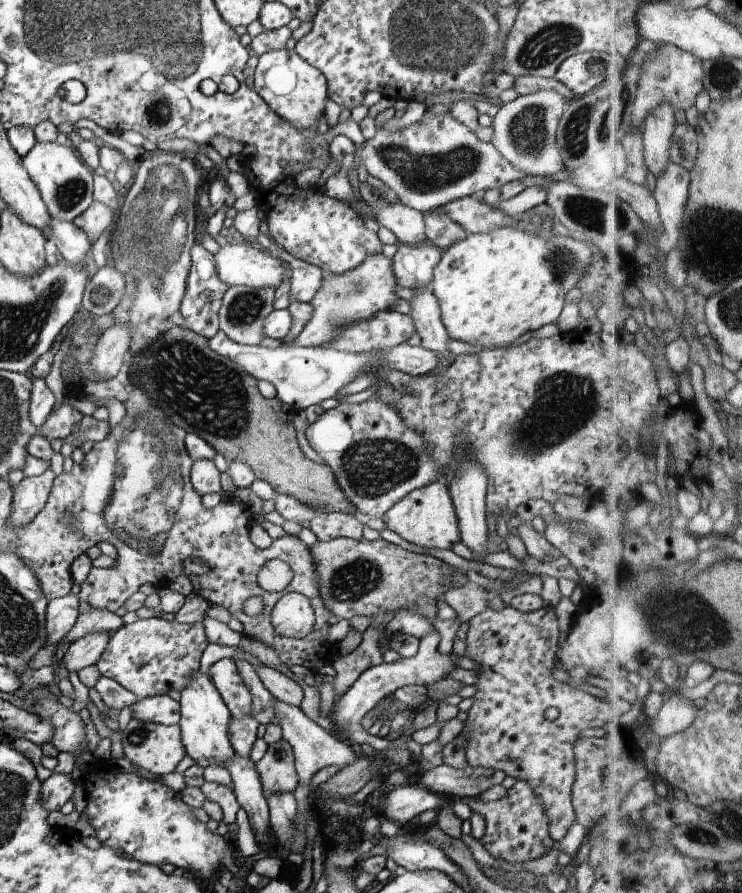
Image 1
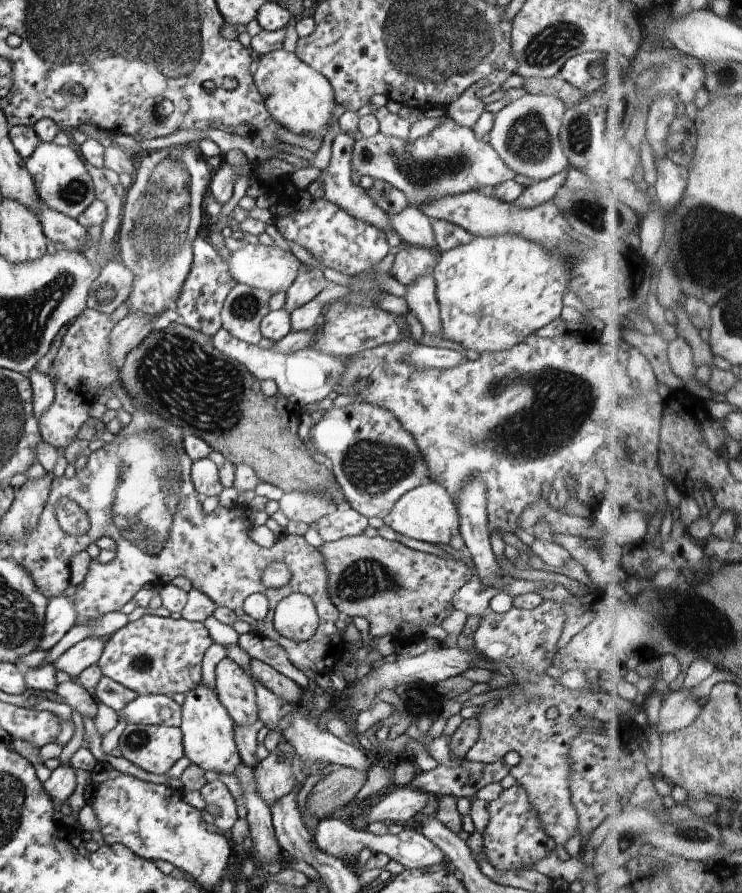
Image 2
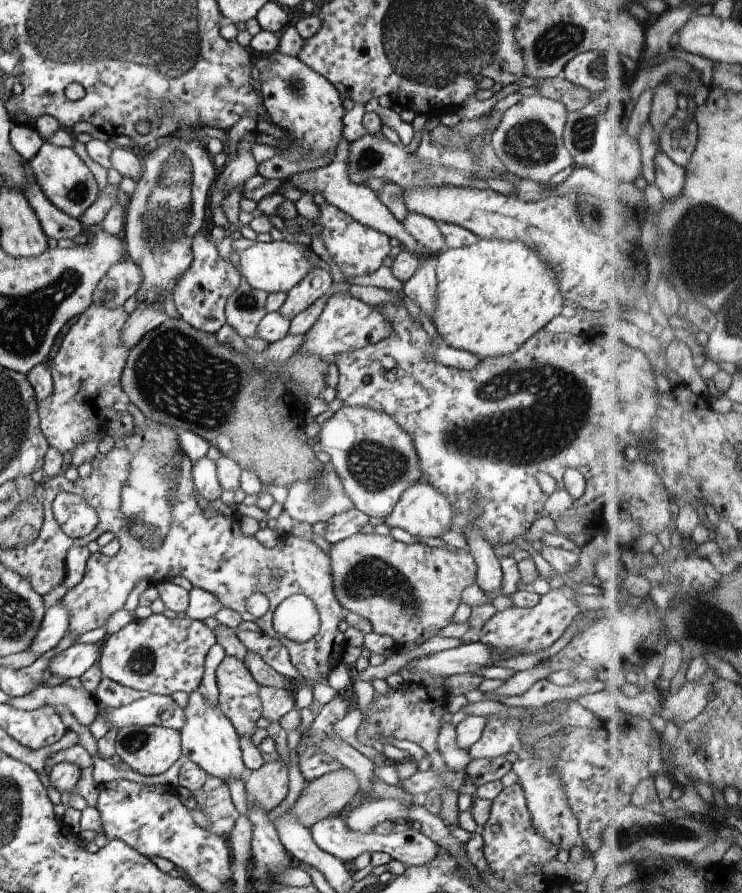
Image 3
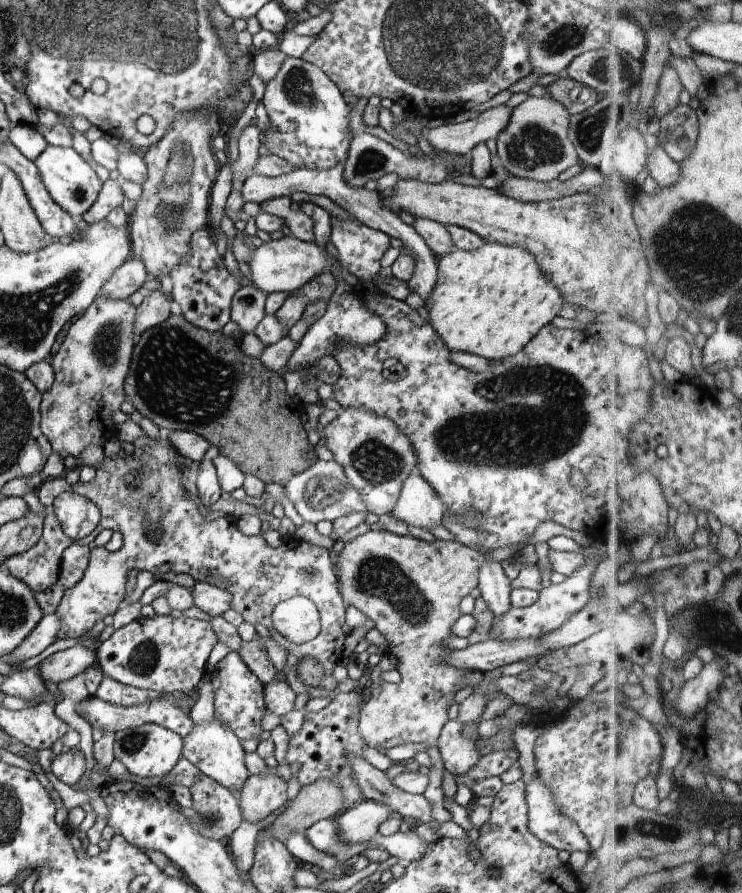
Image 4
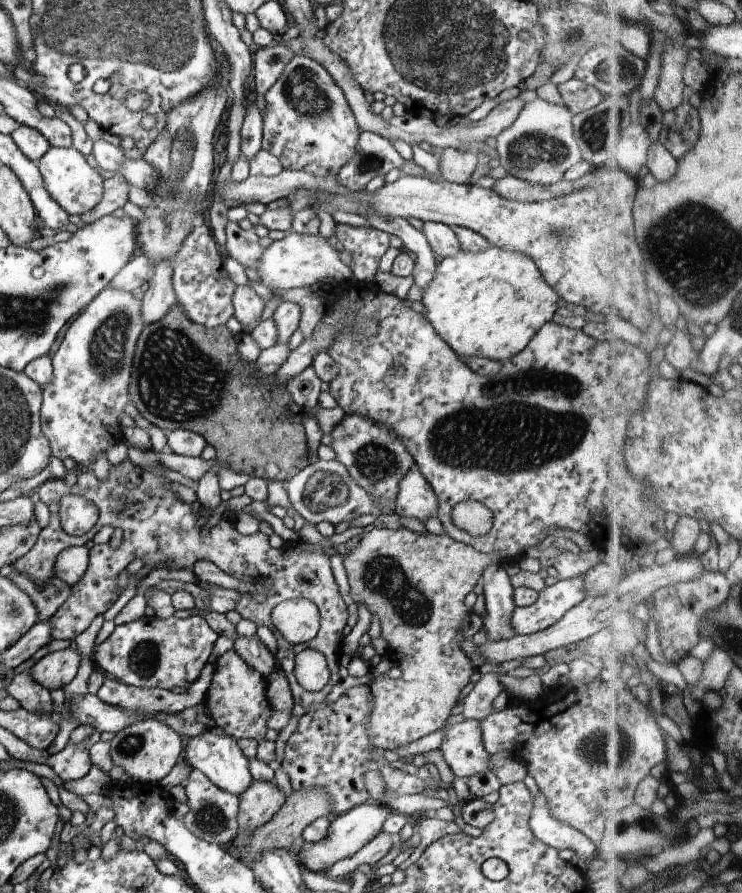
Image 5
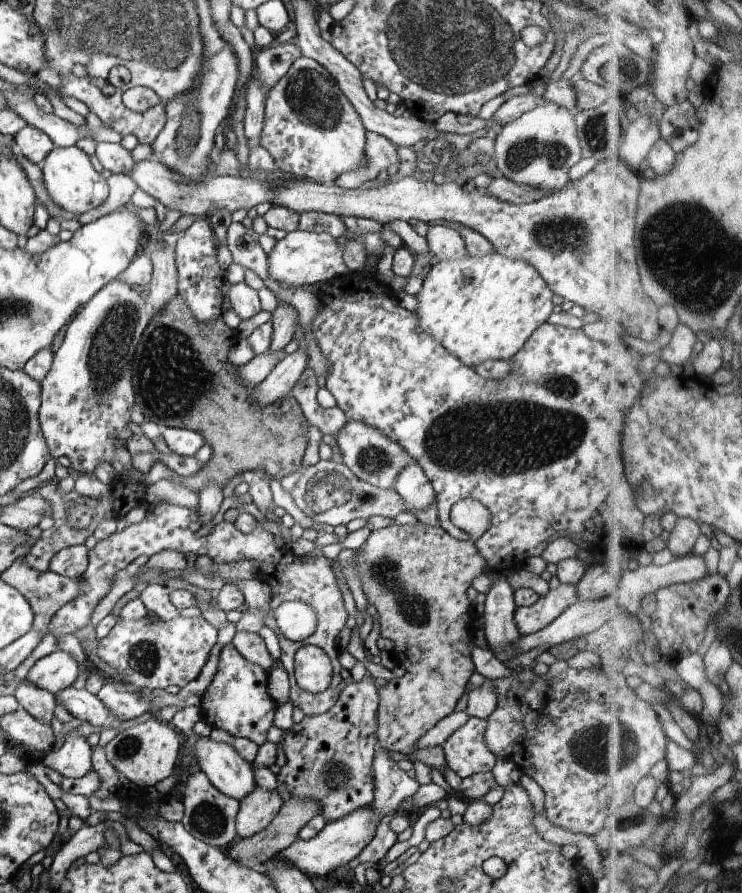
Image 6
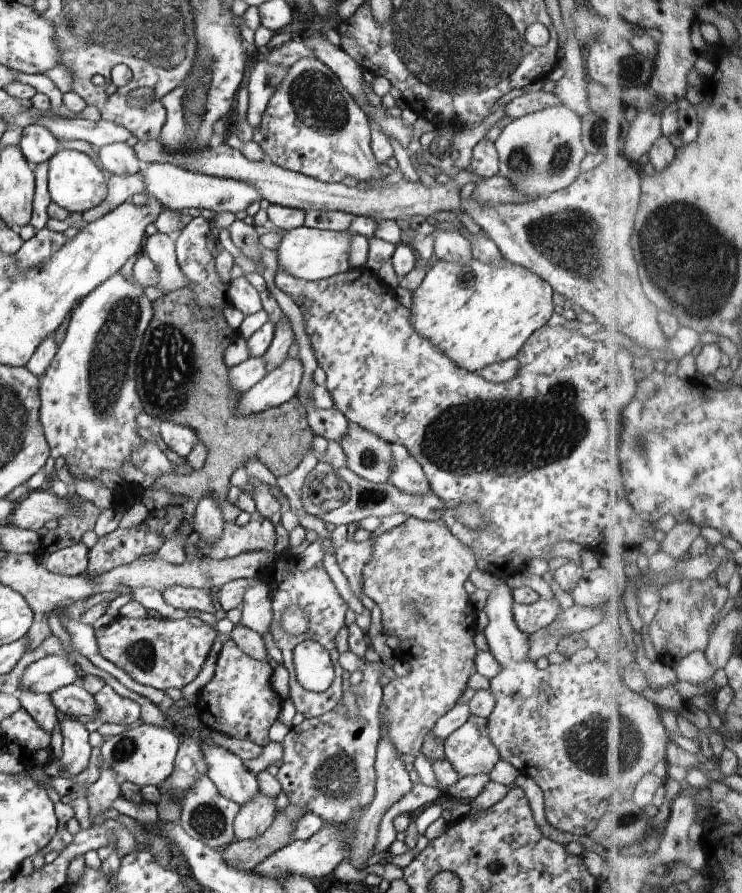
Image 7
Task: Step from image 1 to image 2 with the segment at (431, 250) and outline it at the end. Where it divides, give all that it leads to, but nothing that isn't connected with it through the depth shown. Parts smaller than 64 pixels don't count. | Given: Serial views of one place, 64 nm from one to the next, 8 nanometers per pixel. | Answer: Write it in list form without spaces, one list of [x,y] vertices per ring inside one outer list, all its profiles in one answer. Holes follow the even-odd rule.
[[[403,244],[395,254],[389,273],[407,287],[416,277],[432,272],[438,256],[437,250]]]

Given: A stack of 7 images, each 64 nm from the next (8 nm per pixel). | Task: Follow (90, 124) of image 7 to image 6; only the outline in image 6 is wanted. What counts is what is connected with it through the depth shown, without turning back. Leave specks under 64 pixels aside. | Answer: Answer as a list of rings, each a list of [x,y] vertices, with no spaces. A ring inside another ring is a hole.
[[[16,90],[2,92],[7,100],[7,108],[25,118],[28,125],[43,130],[56,147],[71,147],[84,136],[90,136],[96,144],[120,143],[120,140],[124,137],[115,128],[104,123],[97,130],[91,130],[86,123],[81,127],[60,118],[54,112],[45,113],[34,102],[34,95],[23,94]]]

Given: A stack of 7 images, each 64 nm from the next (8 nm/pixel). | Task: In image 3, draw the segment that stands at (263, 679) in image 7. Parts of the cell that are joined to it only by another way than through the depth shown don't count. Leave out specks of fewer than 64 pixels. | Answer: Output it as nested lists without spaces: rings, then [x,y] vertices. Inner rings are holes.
[[[226,655],[216,668],[216,684],[219,692],[220,710],[230,719],[240,738],[251,738],[259,729],[256,722],[263,716],[260,685],[254,680],[247,666],[235,656]]]

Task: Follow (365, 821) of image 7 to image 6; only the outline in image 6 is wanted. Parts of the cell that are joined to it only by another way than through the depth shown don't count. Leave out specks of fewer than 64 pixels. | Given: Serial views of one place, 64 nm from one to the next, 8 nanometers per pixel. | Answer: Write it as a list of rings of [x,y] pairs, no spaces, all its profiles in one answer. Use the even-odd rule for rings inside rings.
[[[378,748],[373,760],[374,800],[370,804],[372,814],[383,817],[399,808],[418,790],[420,784],[400,769],[389,756],[388,751]]]

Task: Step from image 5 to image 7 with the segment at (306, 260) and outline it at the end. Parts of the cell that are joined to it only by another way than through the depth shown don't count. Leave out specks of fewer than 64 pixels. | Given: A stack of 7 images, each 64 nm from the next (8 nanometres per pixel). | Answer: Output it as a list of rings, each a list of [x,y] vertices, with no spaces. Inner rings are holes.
[[[306,225],[289,230],[282,237],[278,246],[278,269],[305,281],[319,281],[338,273],[345,273],[351,267],[348,263],[350,252],[350,231],[318,230]]]

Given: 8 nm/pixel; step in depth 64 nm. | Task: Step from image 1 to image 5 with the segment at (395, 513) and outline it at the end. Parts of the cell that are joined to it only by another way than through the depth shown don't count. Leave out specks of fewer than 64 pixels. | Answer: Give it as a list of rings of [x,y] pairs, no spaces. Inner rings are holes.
[[[415,464],[401,478],[394,504],[399,516],[413,516],[422,522],[437,514],[439,502],[436,493]]]

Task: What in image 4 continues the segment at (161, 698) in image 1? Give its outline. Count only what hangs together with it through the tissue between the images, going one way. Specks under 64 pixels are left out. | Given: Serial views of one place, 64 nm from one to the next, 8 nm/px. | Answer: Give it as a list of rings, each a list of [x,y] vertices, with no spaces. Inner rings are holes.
[[[88,696],[79,704],[79,714],[92,726],[92,728],[101,728],[104,732],[117,733],[118,731],[137,727],[146,723],[154,723],[165,726],[181,737],[190,734],[195,727],[195,723],[186,715],[180,707],[176,706],[168,699],[152,699],[145,703],[134,705],[131,707],[121,707],[104,702],[96,696]]]

